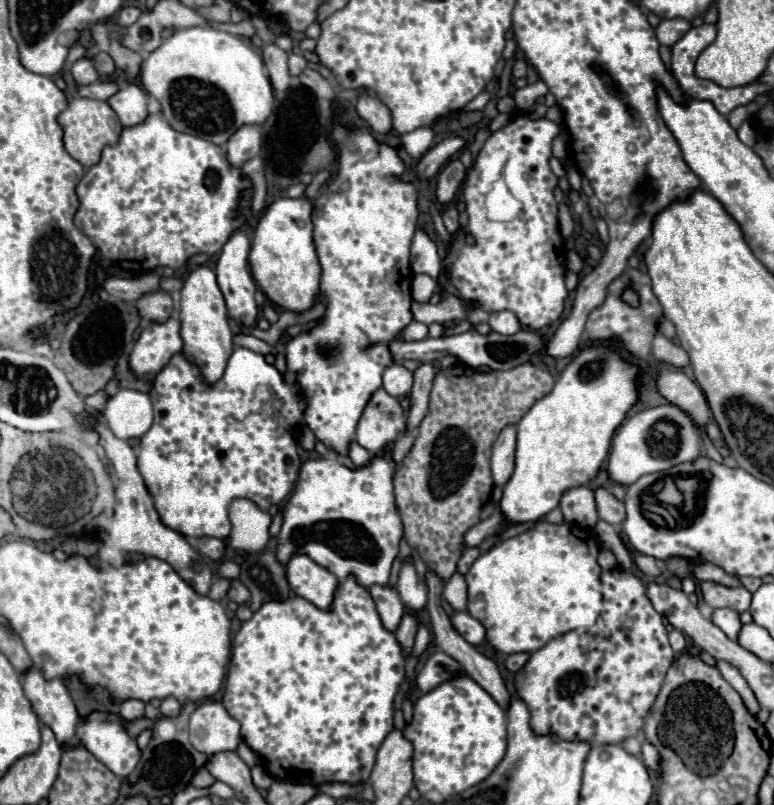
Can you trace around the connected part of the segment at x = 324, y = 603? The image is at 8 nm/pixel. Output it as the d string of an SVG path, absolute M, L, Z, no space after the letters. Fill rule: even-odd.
M292 555L286 563L286 581L296 595L314 603L318 609L330 609L338 587L336 575L314 563L308 555Z

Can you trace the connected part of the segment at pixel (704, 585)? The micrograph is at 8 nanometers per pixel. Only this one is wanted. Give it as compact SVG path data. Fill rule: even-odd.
M700 581L700 591L704 601L712 607L712 609L720 609L720 607L728 607L734 609L738 613L746 611L750 607L750 591L746 591L744 587L726 587L720 583L712 583L712 581Z

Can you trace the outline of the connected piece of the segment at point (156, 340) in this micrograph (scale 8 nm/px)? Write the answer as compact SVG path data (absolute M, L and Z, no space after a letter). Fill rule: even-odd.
M170 317L164 323L150 321L144 325L130 353L130 367L138 377L154 379L156 371L160 371L174 353L180 353L182 347L180 321L176 317Z

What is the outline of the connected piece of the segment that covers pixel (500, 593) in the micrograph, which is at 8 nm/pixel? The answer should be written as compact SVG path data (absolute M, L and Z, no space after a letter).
M538 521L530 529L510 539L496 543L492 549L482 553L470 571L466 573L468 583L468 613L486 627L488 643L498 653L534 653L544 647L550 639L564 635L572 629L592 625L602 611L602 569L598 565L600 545L594 535L582 537L570 523L548 523Z

